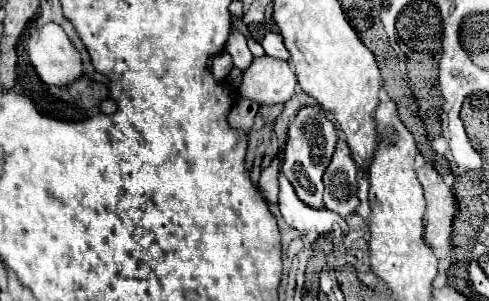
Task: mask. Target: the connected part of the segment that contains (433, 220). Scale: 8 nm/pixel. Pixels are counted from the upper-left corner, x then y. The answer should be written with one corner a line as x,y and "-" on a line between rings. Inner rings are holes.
432,164
418,168
418,180
424,188
426,212
424,212
424,240
434,250
434,242
444,242
442,258
450,254
450,232
452,218
456,212
456,200
452,190
444,184
442,176
434,170

